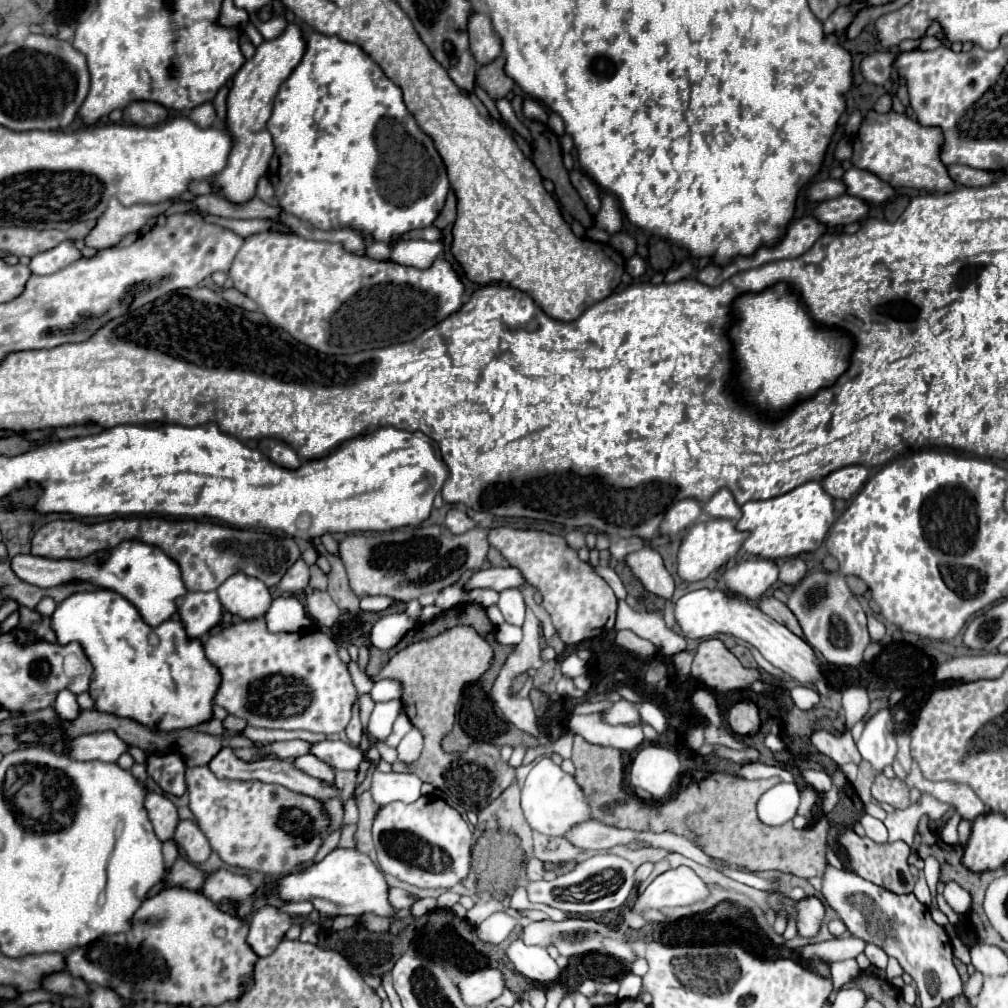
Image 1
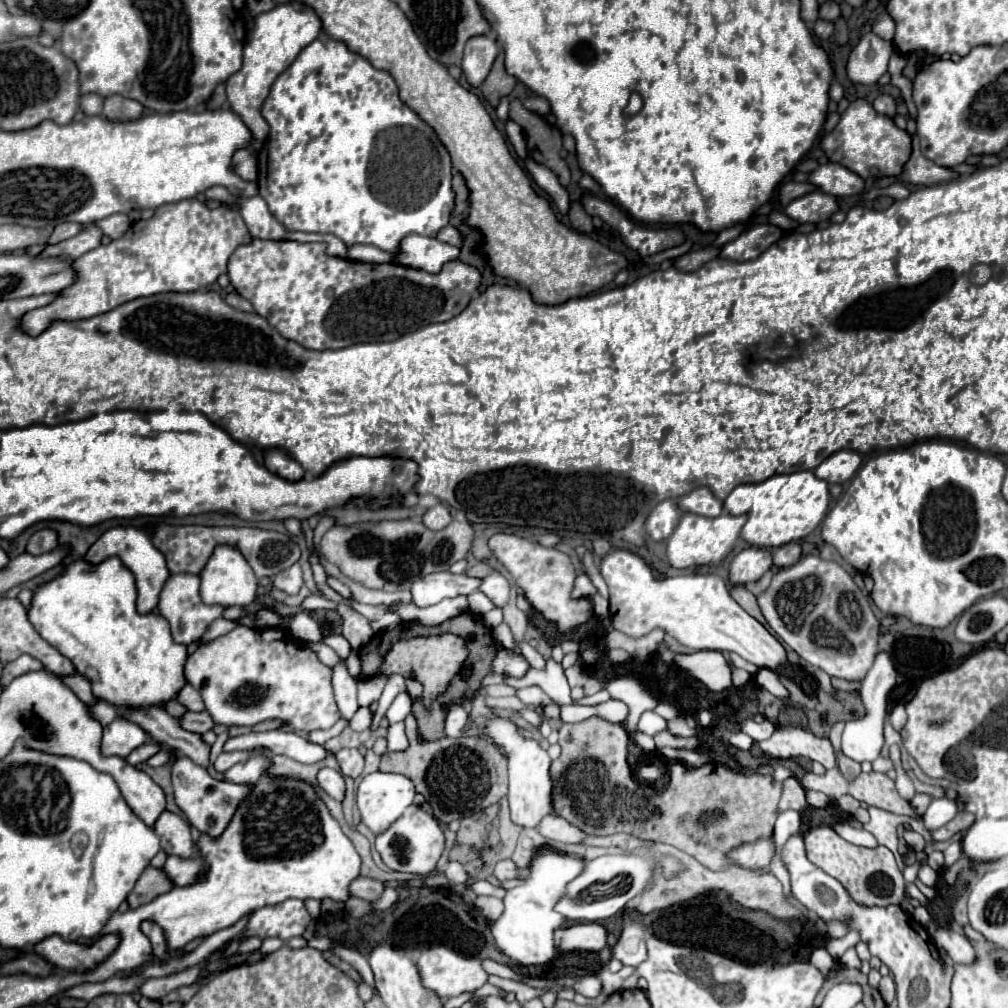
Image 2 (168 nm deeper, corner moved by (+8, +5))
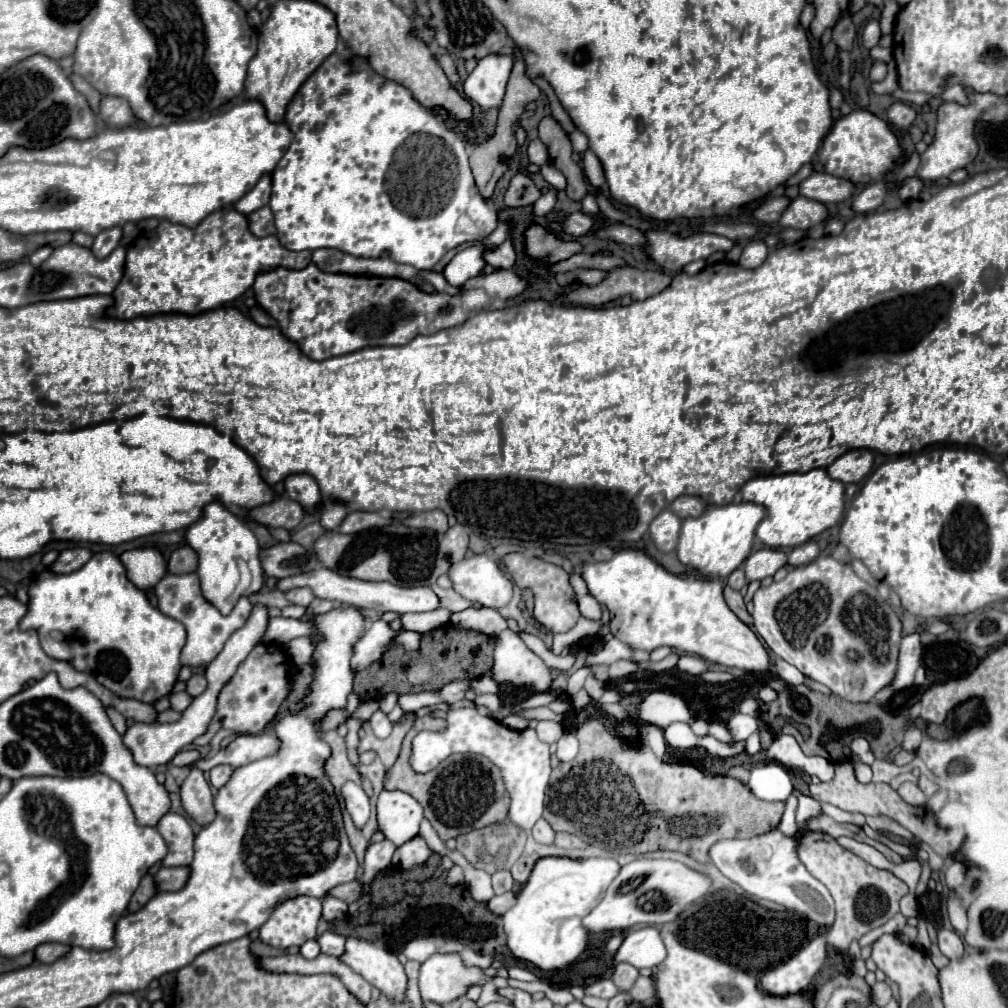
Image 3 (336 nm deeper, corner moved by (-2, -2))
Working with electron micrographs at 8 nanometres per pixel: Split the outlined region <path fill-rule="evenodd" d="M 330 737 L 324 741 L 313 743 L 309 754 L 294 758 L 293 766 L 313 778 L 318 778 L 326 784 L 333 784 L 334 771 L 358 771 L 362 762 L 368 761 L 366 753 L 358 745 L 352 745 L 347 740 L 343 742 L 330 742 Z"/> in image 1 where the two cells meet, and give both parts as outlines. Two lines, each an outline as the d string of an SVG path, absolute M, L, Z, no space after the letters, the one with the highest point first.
M330 737L324 741L313 743L311 754L321 758L332 769L358 771L362 762L368 761L366 753L362 752L358 745L352 745L347 740L343 742L330 742Z
M303 754L294 758L292 761L293 766L298 770L306 773L313 778L318 778L326 784L333 784L335 780L334 771L326 762L322 761L321 758L317 758L314 754Z

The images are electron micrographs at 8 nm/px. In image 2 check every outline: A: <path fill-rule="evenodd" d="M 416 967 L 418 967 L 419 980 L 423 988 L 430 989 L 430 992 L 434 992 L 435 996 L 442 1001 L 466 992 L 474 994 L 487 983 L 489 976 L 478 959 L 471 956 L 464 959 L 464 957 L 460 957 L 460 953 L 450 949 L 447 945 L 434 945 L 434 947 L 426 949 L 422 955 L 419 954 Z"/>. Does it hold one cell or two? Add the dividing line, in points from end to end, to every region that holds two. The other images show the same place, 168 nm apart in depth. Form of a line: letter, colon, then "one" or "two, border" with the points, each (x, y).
A: one

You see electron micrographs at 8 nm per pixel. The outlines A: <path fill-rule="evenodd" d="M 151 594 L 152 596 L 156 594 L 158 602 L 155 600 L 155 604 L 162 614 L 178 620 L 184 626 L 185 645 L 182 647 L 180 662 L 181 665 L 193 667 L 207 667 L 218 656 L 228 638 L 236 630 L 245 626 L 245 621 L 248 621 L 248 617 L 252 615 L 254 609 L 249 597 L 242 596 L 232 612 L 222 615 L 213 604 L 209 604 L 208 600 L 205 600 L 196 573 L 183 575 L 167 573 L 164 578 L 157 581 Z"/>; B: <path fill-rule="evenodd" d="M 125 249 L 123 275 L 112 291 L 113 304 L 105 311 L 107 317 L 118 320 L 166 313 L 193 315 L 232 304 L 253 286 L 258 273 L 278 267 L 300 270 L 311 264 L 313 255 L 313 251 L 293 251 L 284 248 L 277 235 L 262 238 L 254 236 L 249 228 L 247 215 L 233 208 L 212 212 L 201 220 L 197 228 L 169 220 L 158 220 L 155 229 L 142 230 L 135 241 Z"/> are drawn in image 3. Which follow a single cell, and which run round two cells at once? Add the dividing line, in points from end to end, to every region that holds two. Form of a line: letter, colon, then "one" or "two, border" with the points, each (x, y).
A: one
B: one

